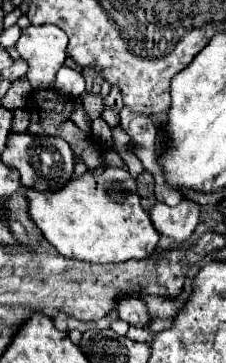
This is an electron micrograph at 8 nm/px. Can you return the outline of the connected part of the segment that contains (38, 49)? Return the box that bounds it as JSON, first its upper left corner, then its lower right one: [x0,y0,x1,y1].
[16,25,66,89]

